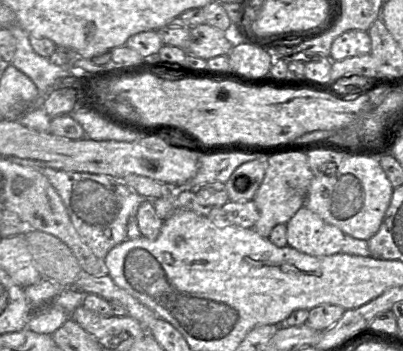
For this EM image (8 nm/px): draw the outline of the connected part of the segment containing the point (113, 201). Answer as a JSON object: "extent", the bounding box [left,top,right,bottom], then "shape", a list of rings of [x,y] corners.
{"extent":[36,168,147,260],"shape":[[[36,168],[43,174],[60,195],[71,222],[92,252],[101,260],[104,260],[107,253],[116,245],[127,239],[127,222],[131,216],[136,216],[140,204],[147,198],[138,194],[123,180],[103,174],[91,174],[85,172],[63,171],[53,168]]]}

